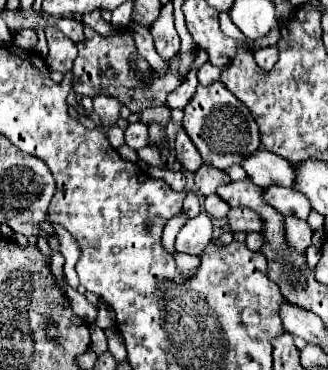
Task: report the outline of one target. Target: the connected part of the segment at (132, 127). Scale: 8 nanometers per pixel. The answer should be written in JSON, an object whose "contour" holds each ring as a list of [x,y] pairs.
{"contour":[[[136,122],[136,124],[128,124],[124,128],[124,140],[130,148],[138,150],[138,148],[144,148],[148,144],[148,132],[146,132],[146,124],[142,122]]]}

